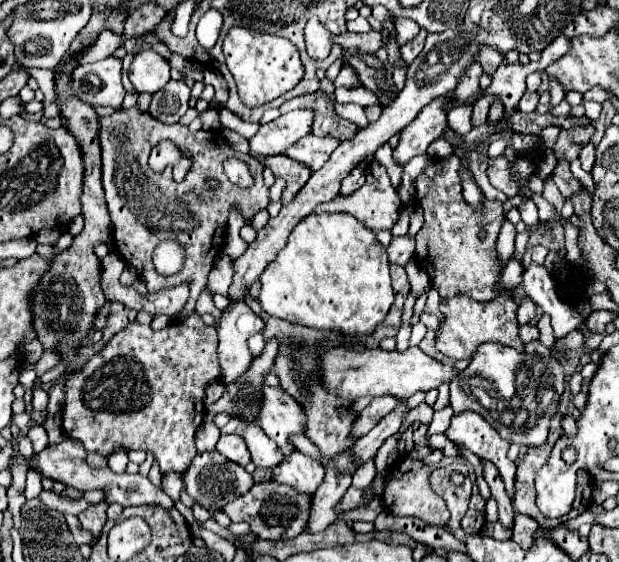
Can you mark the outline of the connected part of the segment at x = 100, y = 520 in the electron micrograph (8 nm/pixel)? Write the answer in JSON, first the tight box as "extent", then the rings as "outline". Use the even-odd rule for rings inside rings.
{"extent":[79,500,109,540],"outline":[[[101,500],[99,504],[91,504],[91,506],[89,506],[87,510],[83,510],[81,516],[79,516],[83,528],[85,528],[85,530],[91,530],[91,532],[95,534],[95,540],[99,538],[101,528],[103,528],[103,524],[105,524],[105,510],[107,510],[107,506],[109,506],[109,502]]]}

